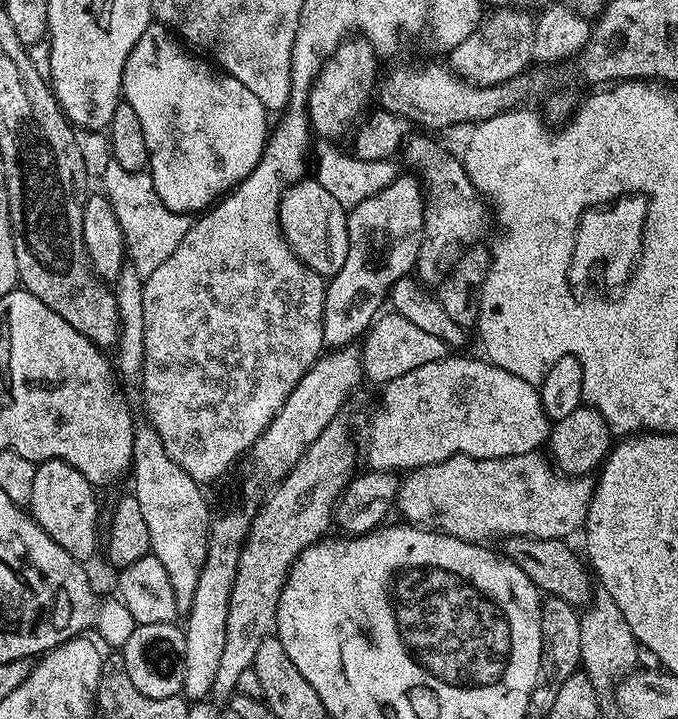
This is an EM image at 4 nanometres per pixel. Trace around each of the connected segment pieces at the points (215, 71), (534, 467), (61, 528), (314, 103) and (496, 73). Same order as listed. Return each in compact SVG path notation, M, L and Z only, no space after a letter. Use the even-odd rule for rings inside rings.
M149 24L146 34L142 34L134 50L130 50L130 58L126 58L122 74L122 100L134 106L134 114L138 114L138 122L142 122L148 151L147 171L153 178L158 196L171 211L200 214L256 169L264 147L268 145L270 113L251 90L246 90L246 86L238 82L238 78L221 70L203 55L191 56L187 50L163 24Z
M534 451L504 458L451 456L442 462L427 464L425 468L411 469L400 481L395 511L400 511L404 515L401 517L409 524L431 526L473 542L488 542L491 536L533 536L551 540L572 538L568 536L575 532L577 535L588 517L593 481L588 476L561 474L550 463L547 455L540 455L544 454Z
M45 460L37 463L34 474L34 491L30 493L27 511L76 560L88 562L96 552L96 519L100 512L96 509L97 489L74 466L65 460Z
M355 35L349 37L339 45L325 60L323 67L316 76L315 82L312 84L311 92L308 95L308 117L309 127L323 139L329 141L337 141L345 130L351 131L361 116L367 111L370 96L374 94L374 87L378 82L378 62L380 62L378 54L374 51L372 44L364 36Z
M514 7L496 8L489 11L480 25L466 38L466 42L447 53L446 60L457 76L477 84L501 84L521 75L528 63L533 63L532 47L536 21L533 13Z

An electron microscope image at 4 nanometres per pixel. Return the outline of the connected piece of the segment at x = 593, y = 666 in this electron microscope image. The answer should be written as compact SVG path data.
M603 590L597 593L591 603L580 612L580 629L582 630L580 663L583 671L587 672L588 677L591 678L592 685L598 690L605 690L604 688L608 687L611 689L617 681L637 667L638 645L630 626L626 626L626 618L622 618L622 610L614 606L614 598L610 598L610 594Z

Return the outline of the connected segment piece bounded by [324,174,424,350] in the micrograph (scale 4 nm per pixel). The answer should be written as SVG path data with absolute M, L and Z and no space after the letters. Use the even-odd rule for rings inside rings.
M398 175L396 180L380 193L366 198L347 213L349 253L346 254L346 262L336 276L327 281L324 293L324 343L329 349L355 345L371 328L372 321L381 315L386 297L392 291L392 284L415 269L424 241L424 189L415 175L409 175Z

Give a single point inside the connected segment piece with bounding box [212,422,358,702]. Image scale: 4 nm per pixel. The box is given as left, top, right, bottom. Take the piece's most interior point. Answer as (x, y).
(298, 511)

